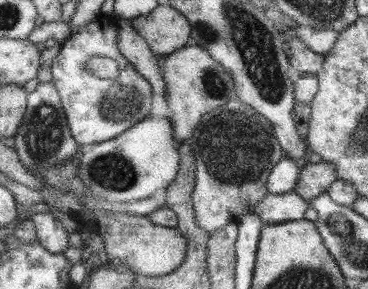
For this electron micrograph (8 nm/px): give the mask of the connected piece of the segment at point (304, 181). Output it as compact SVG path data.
M322 160L302 167L298 187L294 189L307 202L329 191L332 184L339 180L338 170L334 164Z

